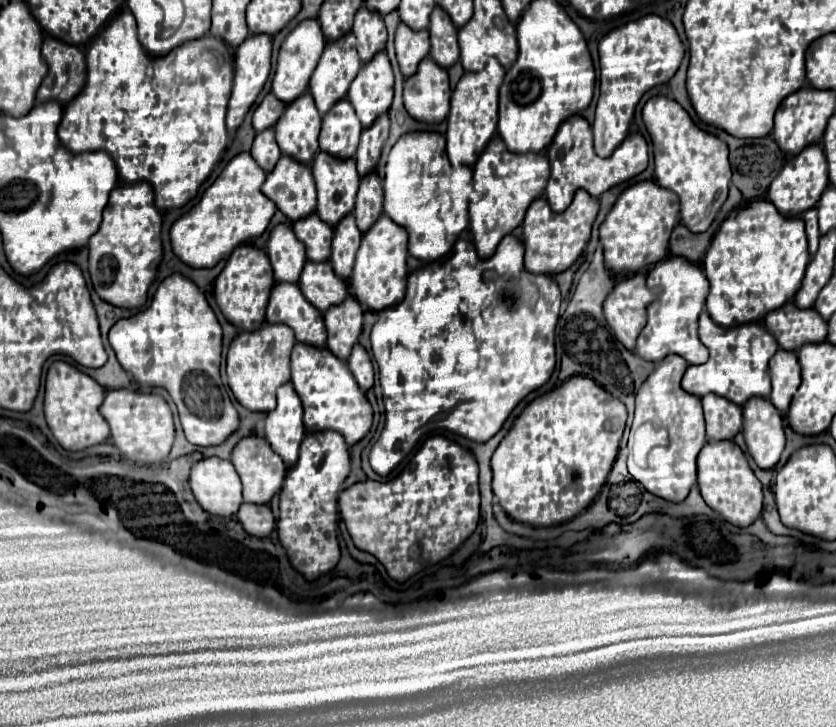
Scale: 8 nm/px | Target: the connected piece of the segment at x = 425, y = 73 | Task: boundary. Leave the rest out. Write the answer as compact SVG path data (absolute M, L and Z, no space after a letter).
M426 56L416 74L404 82L404 106L414 120L442 122L450 110L450 84L446 68Z

